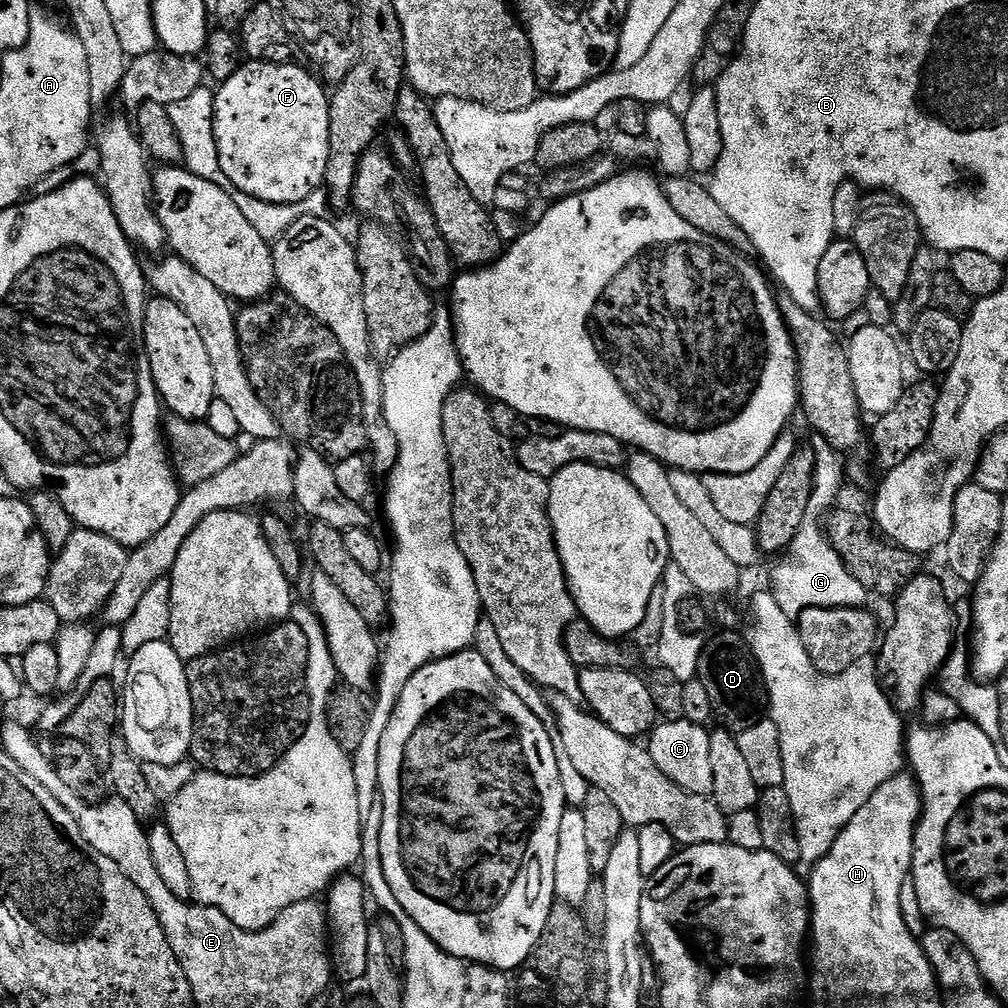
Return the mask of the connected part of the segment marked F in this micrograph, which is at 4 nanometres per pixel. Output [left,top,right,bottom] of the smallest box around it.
[214,62,330,204]

